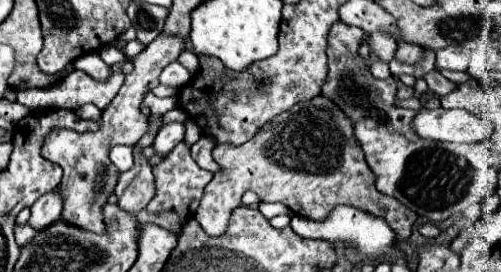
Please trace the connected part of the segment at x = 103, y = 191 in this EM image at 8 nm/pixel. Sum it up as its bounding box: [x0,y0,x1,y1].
[41,34,185,234]

